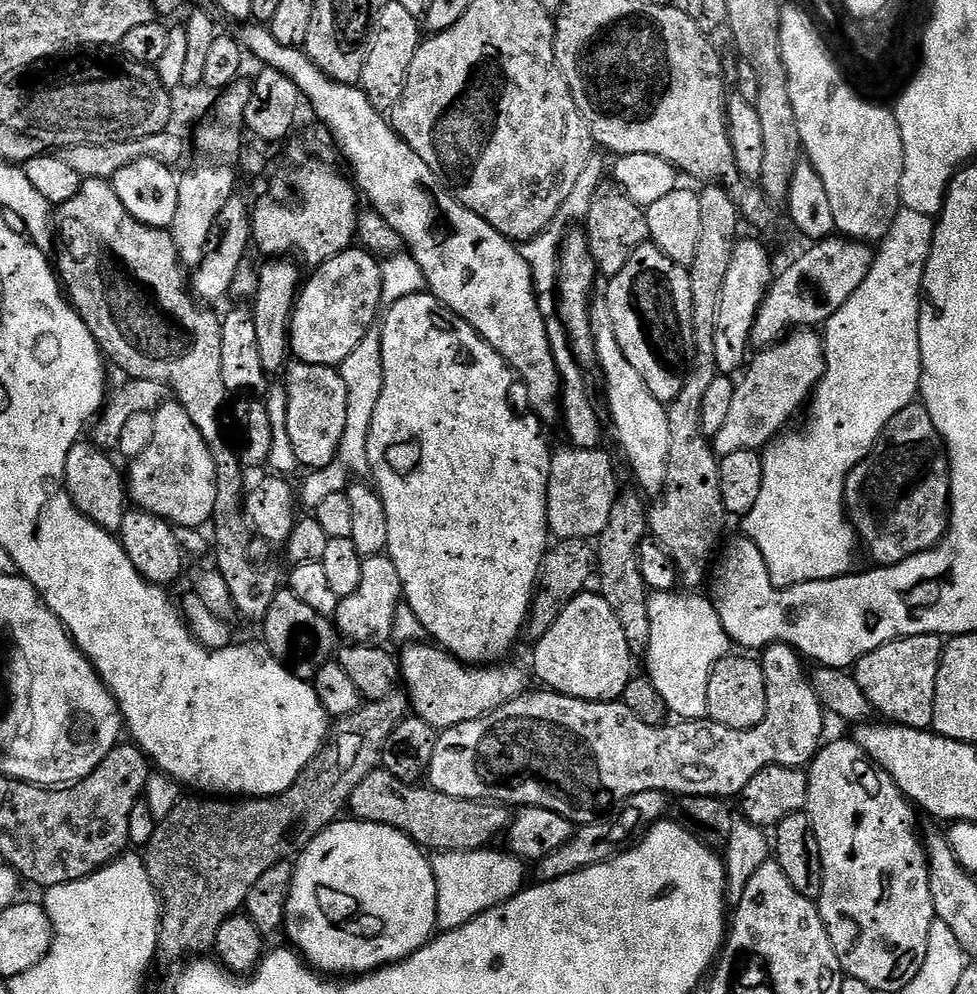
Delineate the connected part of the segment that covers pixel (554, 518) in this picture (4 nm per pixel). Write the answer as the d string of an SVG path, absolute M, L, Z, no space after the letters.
M567 447L552 454L548 479L548 530L557 541L591 541L606 530L612 504L621 491L616 481L616 468L612 465L611 454L603 452L603 447Z

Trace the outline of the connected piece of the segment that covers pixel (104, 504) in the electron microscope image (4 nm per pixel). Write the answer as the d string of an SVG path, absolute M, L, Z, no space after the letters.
M78 442L66 458L64 485L68 488L74 506L83 516L102 526L102 530L116 534L122 526L130 497L126 491L125 473L119 472L115 462L108 456L111 455L105 449L98 448L91 442Z

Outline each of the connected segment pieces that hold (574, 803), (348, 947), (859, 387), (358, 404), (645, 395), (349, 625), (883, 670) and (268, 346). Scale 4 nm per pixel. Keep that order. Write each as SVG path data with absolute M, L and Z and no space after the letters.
M770 644L763 649L759 657L762 666L762 674L766 678L766 714L764 720L758 722L758 726L747 728L746 730L734 730L722 726L718 722L707 718L700 720L685 720L676 722L673 728L669 726L657 726L647 724L634 714L622 702L605 702L602 700L579 700L573 696L563 696L561 692L551 690L539 690L540 692L525 691L524 695L514 698L509 704L504 704L496 708L493 712L487 712L482 718L462 722L453 728L443 729L436 737L434 746L434 758L430 758L428 771L426 773L427 787L433 788L436 792L450 794L450 798L466 798L467 800L490 800L497 804L522 808L541 808L542 810L554 810L554 814L562 814L562 818L572 821L573 825L589 824L601 819L609 810L615 809L624 800L629 800L634 794L643 792L663 792L671 794L673 797L681 796L718 796L721 798L736 798L743 792L744 788L758 774L758 770L766 770L766 766L786 766L787 768L803 769L812 763L816 753L822 747L824 736L824 718L826 711L820 704L818 694L815 693L814 686L810 679L809 669L804 669L805 661L799 652L788 644Z
M341 818L315 836L297 860L300 861L294 864L282 932L288 935L287 943L315 971L344 976L336 978L355 978L398 964L433 939L438 925L432 862L425 849L406 834L374 822Z
M901 207L890 230L879 241L866 282L862 282L846 306L823 325L824 377L810 397L812 413L808 416L808 425L801 432L789 431L781 435L763 449L762 494L758 494L754 510L743 517L742 532L755 542L758 550L762 550L762 558L776 588L829 580L853 571L858 537L844 507L844 487L854 466L867 458L890 418L917 399L922 374L920 305L924 271L932 253L935 233L933 217Z
M373 330L368 333L366 338L362 338L362 342L358 342L358 350L354 350L354 354L350 354L350 358L346 358L346 362L339 365L338 371L345 380L346 390L348 391L346 426L342 431L342 438L337 446L335 458L325 468L317 468L311 474L308 474L308 477L304 480L304 485L298 488L299 503L303 507L305 504L308 510L315 510L322 503L322 498L326 494L347 492L354 478L364 478L364 476L369 475L368 439L370 438L370 422L374 422L374 406L378 406L378 397L382 395L382 382L384 381L384 375L382 374L382 342L380 341L379 331Z
M593 307L592 327L596 338L596 360L604 370L608 412L612 415L612 428L616 431L616 440L620 443L637 482L640 483L639 491L648 498L659 497L664 490L670 458L668 409L661 400L654 398L654 394L650 394L646 382L642 382L642 374L634 370L634 365L626 362L626 354L622 354L622 346L618 346L618 338L612 329L607 307Z
M365 556L362 582L358 582L358 590L343 597L336 611L334 627L337 633L353 644L387 645L394 630L394 610L398 610L403 595L404 583L402 578L398 578L398 566L394 566L391 556Z
M906 636L903 640L891 640L889 644L878 646L878 650L867 652L854 665L854 675L862 694L872 703L877 713L881 712L885 721L911 728L931 729L934 718L934 698L936 679L940 669L942 640L938 636Z
M272 258L259 265L256 274L256 305L252 308L250 323L254 326L254 334L258 334L258 355L262 358L262 366L269 374L283 373L290 360L288 331L292 325L292 307L296 305L302 287L299 267L301 265L295 259Z

